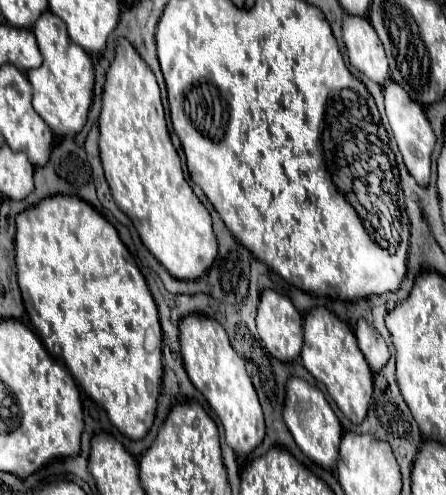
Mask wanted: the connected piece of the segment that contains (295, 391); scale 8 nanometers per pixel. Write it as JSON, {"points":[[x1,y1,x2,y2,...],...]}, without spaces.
{"points":[[290,377,288,385,286,385,286,401,284,401,284,421,294,437,294,441,298,443,298,447,304,451,304,455,318,463,320,467,332,471,336,469,336,461,338,461,338,443,342,439,342,425,336,417,336,413,332,411,330,403,326,401,324,393,310,385,308,381,304,381,302,377]]}

